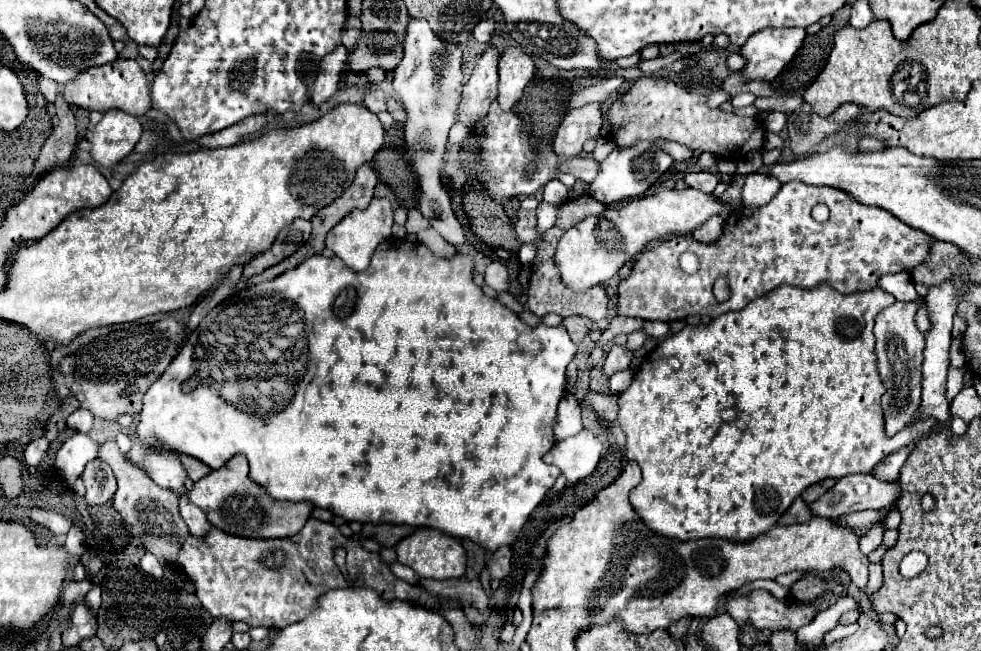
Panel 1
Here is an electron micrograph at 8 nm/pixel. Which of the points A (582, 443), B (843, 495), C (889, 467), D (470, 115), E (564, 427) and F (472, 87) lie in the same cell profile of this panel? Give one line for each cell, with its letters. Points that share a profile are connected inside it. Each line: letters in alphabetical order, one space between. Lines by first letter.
A
B
C
D F
E

